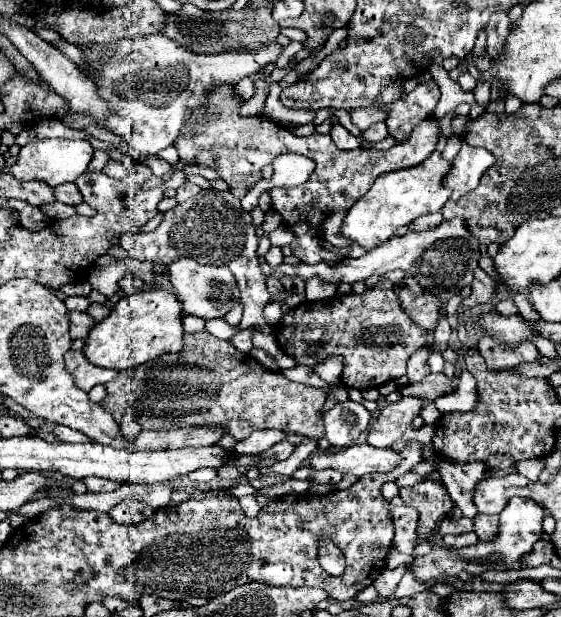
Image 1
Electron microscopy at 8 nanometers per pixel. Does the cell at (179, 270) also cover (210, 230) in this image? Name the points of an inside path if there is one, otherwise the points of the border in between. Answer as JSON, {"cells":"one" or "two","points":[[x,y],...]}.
{"cells":"two","points":[[168,265],[175,262],[175,260],[192,258],[202,265],[227,266],[239,285],[240,302]]}

